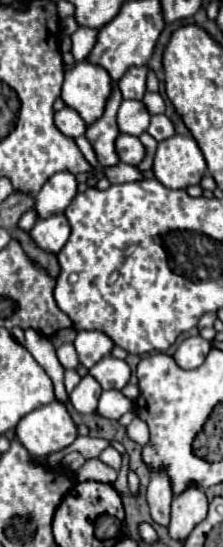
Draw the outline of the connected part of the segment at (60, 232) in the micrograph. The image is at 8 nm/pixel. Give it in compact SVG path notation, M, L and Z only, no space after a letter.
M53 214L49 218L37 220L37 226L33 226L31 230L35 244L53 254L57 254L65 246L65 242L69 240L69 234L71 234L71 226L65 214Z

